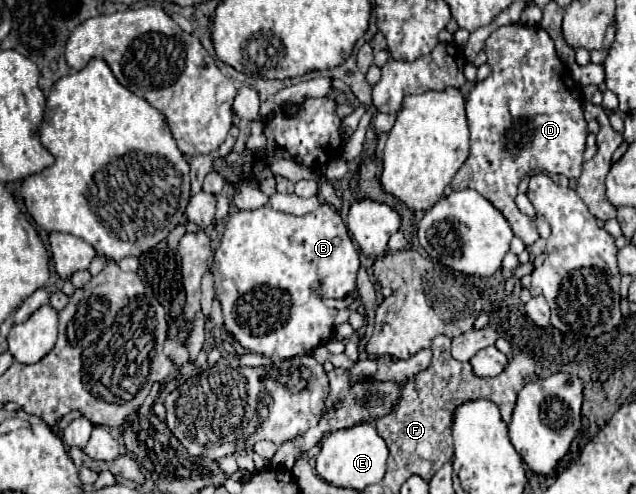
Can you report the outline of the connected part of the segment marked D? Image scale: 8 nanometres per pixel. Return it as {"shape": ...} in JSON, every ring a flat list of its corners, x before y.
{"shape":[[523,24,501,26,495,32,491,32,483,50,487,54,491,74,483,82,477,82,465,100,467,124,471,132,471,154,455,174,451,190,453,192,461,188,477,190,497,210,501,210,501,214,509,220,515,236,519,236,525,242,525,246,531,246,539,238,539,234,535,220,523,214,515,204,519,182,525,178,525,174,533,170,541,170,547,174,563,174,569,180,581,174,585,138,587,138,581,88,561,64,553,40,549,40,549,34,541,26,523,26]]}

